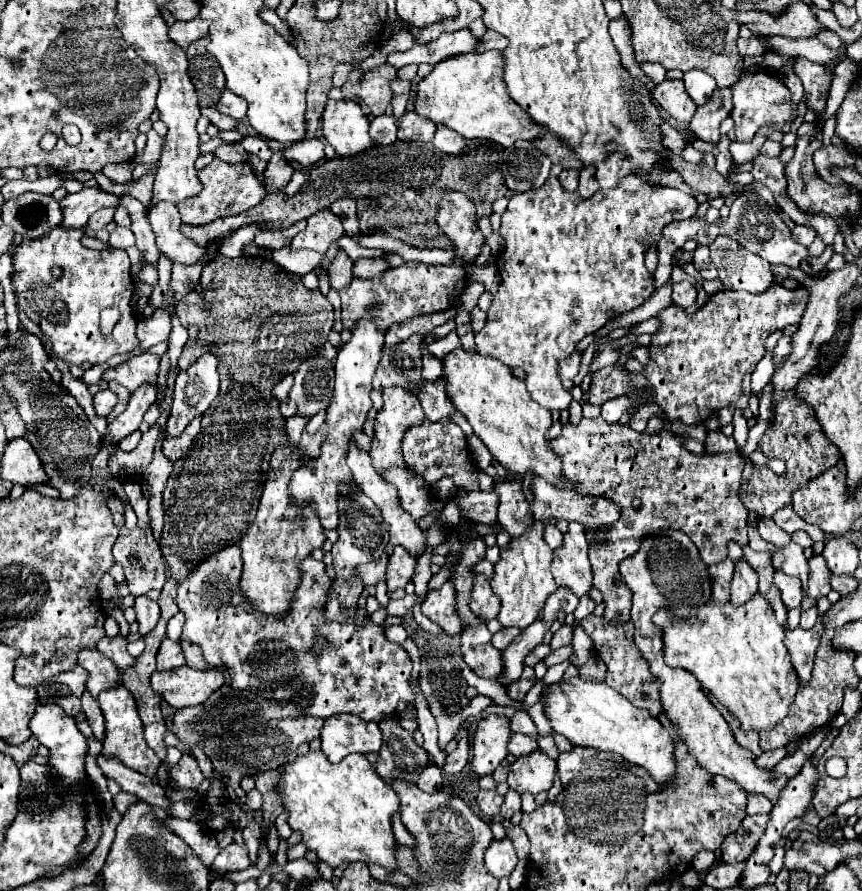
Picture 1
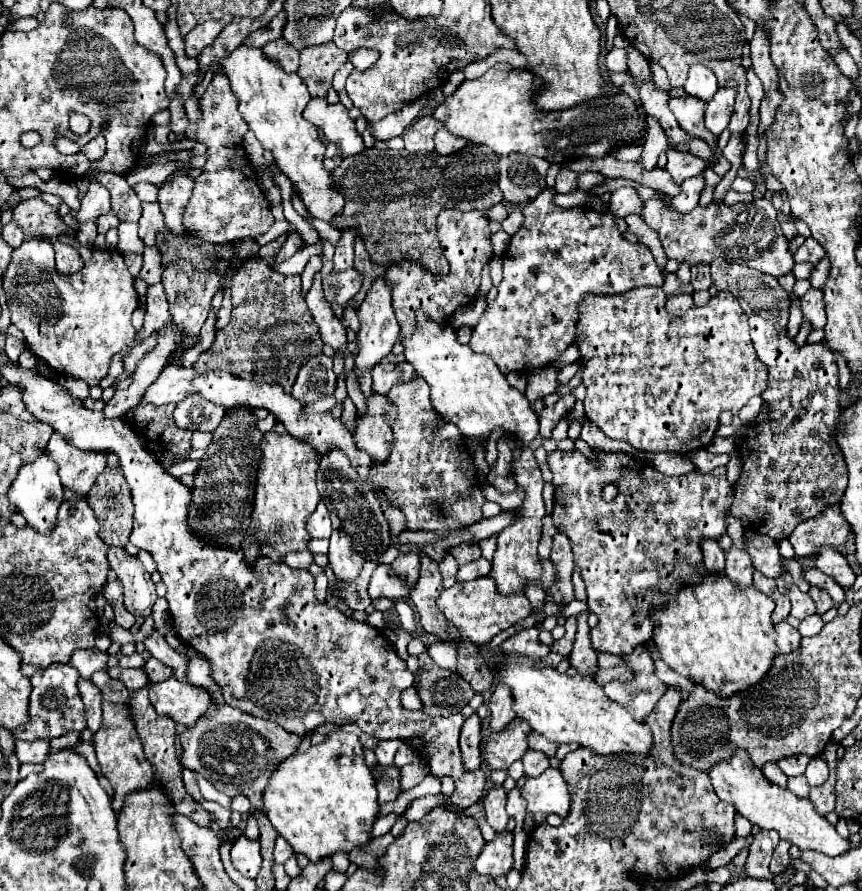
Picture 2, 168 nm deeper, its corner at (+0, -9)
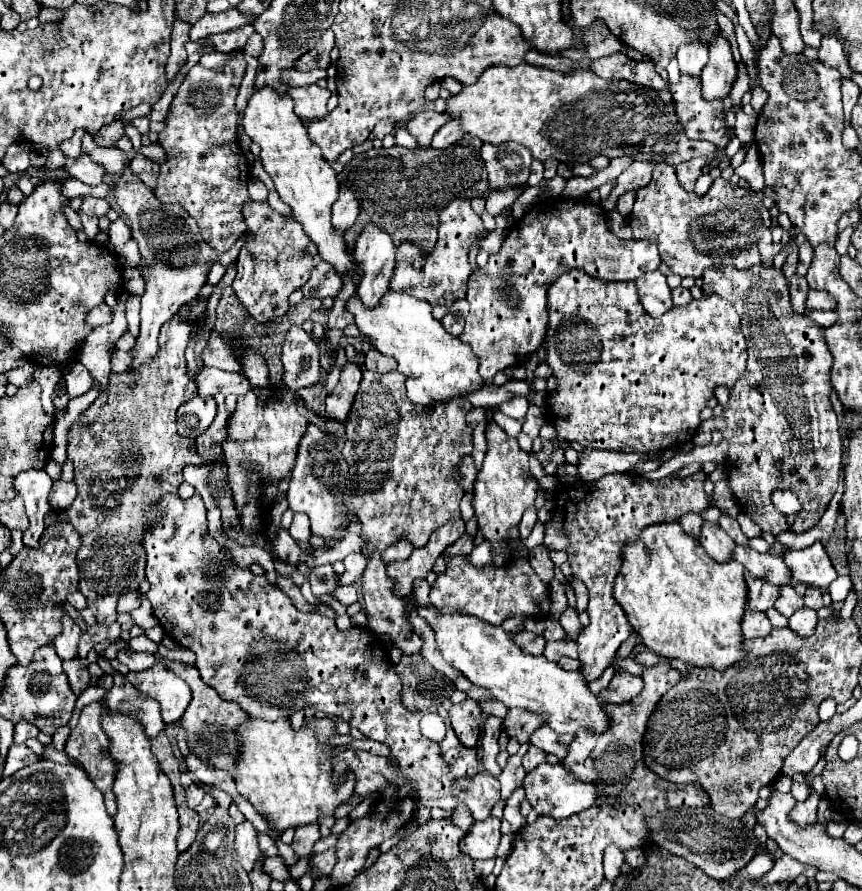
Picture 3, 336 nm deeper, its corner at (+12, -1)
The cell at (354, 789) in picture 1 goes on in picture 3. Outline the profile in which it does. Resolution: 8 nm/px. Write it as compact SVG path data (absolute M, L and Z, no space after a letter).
M281 717L277 721L265 719L245 719L237 727L239 755L233 773L239 795L249 799L253 807L277 829L299 827L315 823L317 817L333 815L339 803L353 793L353 775L347 775L347 781L339 787L333 787L331 781L331 761L325 751L331 749L329 737L335 735L335 725L331 719L315 719L303 723L299 731L291 727L291 721Z

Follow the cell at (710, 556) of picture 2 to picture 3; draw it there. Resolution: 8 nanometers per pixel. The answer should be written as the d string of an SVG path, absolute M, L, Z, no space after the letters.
M685 513L685 515L681 515L679 517L679 523L681 523L681 527L689 533L689 535L693 535L693 537L699 537L699 525L701 525L701 515L699 513Z

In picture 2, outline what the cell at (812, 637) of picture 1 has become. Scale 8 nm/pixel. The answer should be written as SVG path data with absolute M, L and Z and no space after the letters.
M787 621L777 623L777 625L775 625L775 633L777 633L779 653L791 653L800 650L801 635L797 628L789 625Z

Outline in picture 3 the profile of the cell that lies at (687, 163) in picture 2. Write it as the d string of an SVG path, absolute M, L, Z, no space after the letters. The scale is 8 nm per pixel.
M659 163L653 169L651 183L637 191L637 201L629 215L629 225L633 229L633 239L649 239L657 245L661 261L675 275L699 279L699 277L703 277L705 269L725 269L725 267L745 269L745 267L759 265L761 255L757 249L757 241L759 241L761 233L771 225L771 215L755 191L733 185L733 183L725 181L723 177L713 181L707 195L697 197L691 193L681 201L681 185L675 177L675 167L669 163Z

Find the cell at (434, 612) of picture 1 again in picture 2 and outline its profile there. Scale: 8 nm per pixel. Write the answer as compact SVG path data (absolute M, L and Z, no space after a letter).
M481 577L475 581L457 581L453 587L443 589L437 599L437 609L445 615L449 623L457 629L461 639L469 639L473 643L489 643L499 631L519 623L531 613L529 599L525 595L497 595L493 587L493 579Z

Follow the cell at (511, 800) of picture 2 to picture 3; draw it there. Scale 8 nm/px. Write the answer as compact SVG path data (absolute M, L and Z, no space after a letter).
M529 743L521 745L519 751L517 751L515 755L511 755L509 761L507 761L507 765L503 767L503 771L501 771L501 775L499 775L501 797L503 797L503 799L511 797L511 793L517 789L517 783L523 781L523 777L525 777L525 769L523 769L523 765L521 765L521 757L529 751L529 747L531 747Z

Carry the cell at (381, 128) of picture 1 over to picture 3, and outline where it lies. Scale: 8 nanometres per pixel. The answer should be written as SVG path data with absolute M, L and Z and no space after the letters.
M397 129L395 143L401 145L401 147L419 147L419 141L407 129Z

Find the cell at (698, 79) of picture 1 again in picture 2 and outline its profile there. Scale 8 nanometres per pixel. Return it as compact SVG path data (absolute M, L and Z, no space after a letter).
M693 65L689 69L689 77L685 83L685 93L691 97L697 97L701 101L709 101L713 99L713 95L717 93L717 79L713 75L713 71L709 71L705 65Z

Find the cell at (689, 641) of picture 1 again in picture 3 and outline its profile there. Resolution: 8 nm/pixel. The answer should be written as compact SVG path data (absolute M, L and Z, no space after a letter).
M655 523L655 525L647 525L641 531L639 539L623 545L621 559L623 559L623 565L621 565L621 569L617 573L617 579L615 579L613 597L623 607L625 615L627 615L627 621L641 635L641 641L643 641L643 645L649 651L657 653L659 657L681 659L683 663L693 665L693 667L713 667L713 669L719 669L719 671L723 671L725 667L737 663L737 659L741 659L745 655L745 651L741 649L741 643L743 643L741 619L743 619L743 611L745 611L745 605L747 605L747 585L745 585L745 567L741 567L741 563L737 563L737 561L727 561L727 563L713 561L709 555L705 555L705 549L699 545L699 541L695 537L687 535L679 523Z

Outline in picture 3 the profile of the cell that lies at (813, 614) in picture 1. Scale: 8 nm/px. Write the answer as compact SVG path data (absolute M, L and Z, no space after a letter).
M803 607L801 611L797 611L789 617L789 629L795 631L799 637L809 637L809 635L815 633L817 621L819 621L817 613L813 609Z

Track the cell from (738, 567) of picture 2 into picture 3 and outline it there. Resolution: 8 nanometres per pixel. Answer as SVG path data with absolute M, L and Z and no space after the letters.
M709 521L701 525L699 543L707 551L707 555L711 555L717 561L729 561L731 551L735 547L735 541L719 527L719 523L709 523Z

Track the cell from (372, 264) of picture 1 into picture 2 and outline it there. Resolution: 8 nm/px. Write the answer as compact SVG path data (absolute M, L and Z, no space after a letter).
M349 269L349 271L343 271L343 273L331 271L323 279L325 299L331 301L331 303L343 305L357 295L357 291L361 289L361 283L363 283L363 275L357 269Z

